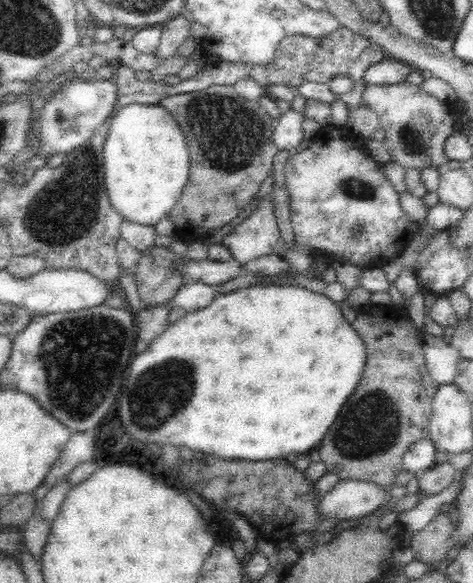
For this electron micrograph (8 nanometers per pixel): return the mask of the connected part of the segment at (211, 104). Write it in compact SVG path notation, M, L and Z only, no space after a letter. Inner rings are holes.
M214 85L208 88L205 88L201 91L187 92L184 94L174 94L172 96L167 96L158 102L156 105L164 107L171 115L174 120L180 125L184 136L186 136L186 144L188 144L188 150L190 150L190 167L189 167L189 178L180 200L178 203L170 210L170 213L167 215L168 220L173 222L175 236L181 238L181 240L191 242L196 240L208 240L210 234L213 234L214 231L222 228L226 224L230 224L232 220L236 219L239 214L242 212L242 209L246 204L248 204L253 198L255 198L258 188L264 182L267 176L272 174L273 168L273 159L276 153L280 150L275 146L273 141L273 128L274 121L272 117L260 107L260 103L256 100L248 100L248 98L242 98L239 94L236 94L236 91L232 86L225 85Z

